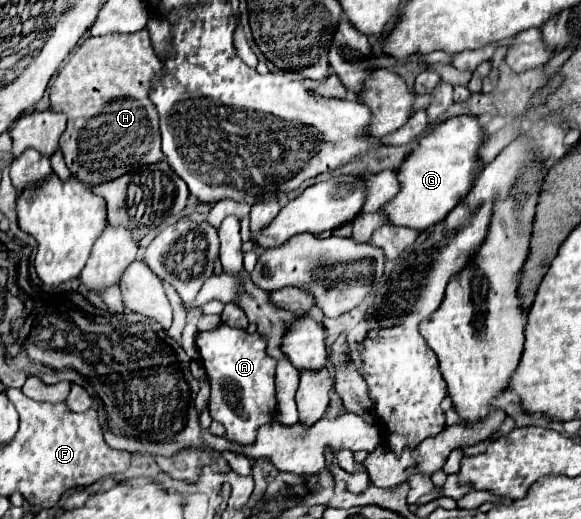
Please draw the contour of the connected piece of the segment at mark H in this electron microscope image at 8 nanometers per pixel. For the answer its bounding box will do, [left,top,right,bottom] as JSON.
[51,29,163,185]

